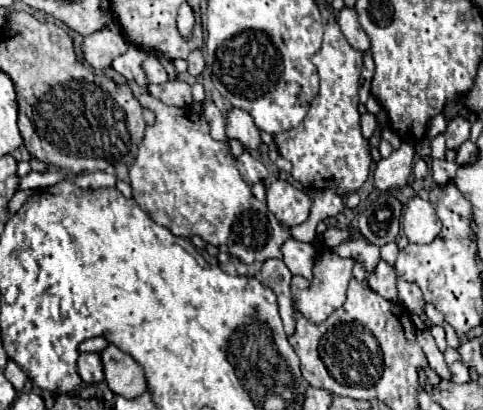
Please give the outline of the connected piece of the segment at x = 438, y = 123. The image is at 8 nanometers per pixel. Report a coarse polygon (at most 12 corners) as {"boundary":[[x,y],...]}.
{"boundary":[[439,113],[429,123],[427,137],[445,133],[449,119]]}

